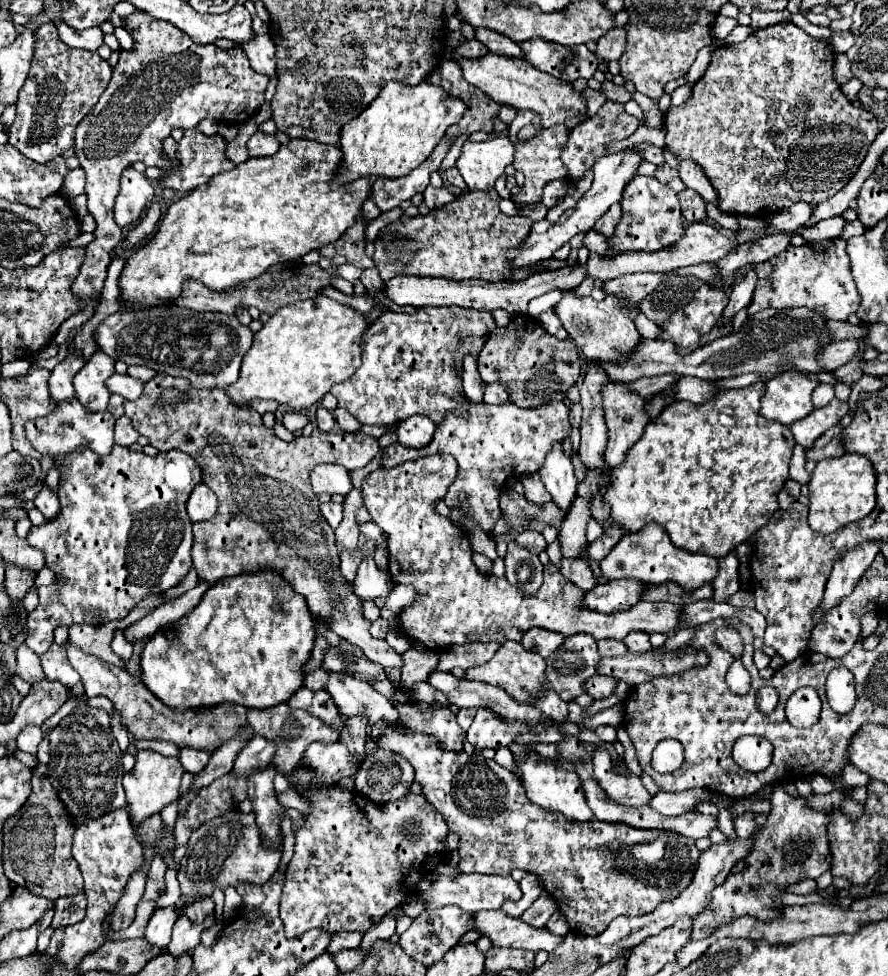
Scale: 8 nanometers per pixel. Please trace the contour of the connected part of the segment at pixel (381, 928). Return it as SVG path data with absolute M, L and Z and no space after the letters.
M401 906L391 910L379 924L372 926L363 936L359 952L368 957L374 942L379 938L381 940L389 939L396 932L397 918L400 913L404 913Z

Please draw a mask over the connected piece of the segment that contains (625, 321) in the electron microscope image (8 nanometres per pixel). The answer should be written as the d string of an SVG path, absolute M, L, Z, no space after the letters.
M565 294L561 302L553 308L563 322L563 328L569 332L569 338L577 344L577 348L587 358L597 358L601 362L609 362L619 366L623 358L629 358L637 346L641 344L643 336L637 332L635 318L639 314L639 308L627 300L627 296L609 294L605 300L595 302L591 296L577 298L573 294Z

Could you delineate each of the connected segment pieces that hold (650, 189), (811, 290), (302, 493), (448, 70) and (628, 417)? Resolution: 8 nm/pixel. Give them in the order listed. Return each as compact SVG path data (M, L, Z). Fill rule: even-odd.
M639 176L635 182L627 184L623 192L623 218L615 228L615 238L611 242L609 256L623 250L659 250L663 246L675 244L683 236L683 218L677 194L663 186L655 176Z
M843 238L805 242L803 246L789 244L787 250L769 258L767 262L753 266L757 274L757 284L753 290L751 304L747 306L747 314L753 316L759 310L775 308L809 308L815 314L821 314L827 320L845 322L849 314L855 314L861 298L855 290L855 282L851 278L851 266L845 252Z
M155 374L155 378L151 378L145 384L141 398L133 402L125 402L125 416L129 416L133 428L141 436L147 436L151 446L155 446L159 452L167 452L171 448L187 452L201 466L203 484L209 486L219 498L219 508L215 518L193 526L193 536L195 536L193 566L199 572L199 580L207 580L209 584L215 584L221 578L273 570L281 578L285 578L297 594L305 596L311 614L327 622L337 636L359 646L369 660L381 666L401 668L399 654L385 640L377 640L369 634L371 622L363 616L363 600L353 594L351 582L347 582L345 576L341 574L337 538L333 528L327 526L327 520L321 518L319 500L311 488L311 478L309 478L309 472L317 464L325 464L325 462L335 462L339 466L347 466L349 470L363 468L379 450L375 438L365 436L363 432L331 434L331 432L313 430L311 436L301 436L293 442L283 442L263 426L259 412L255 412L253 408L233 406L223 390L219 388L193 390L189 388L189 382L185 378L173 378L167 374ZM171 386L191 392L189 402L185 406L177 406L169 410L153 408L153 402L159 398L163 388L171 388Z
M443 62L441 68L439 68L439 74L441 74L441 78L451 82L449 94L453 98L459 98L459 100L463 100L467 104L461 122L451 126L445 132L445 138L453 140L453 138L459 138L459 136L465 136L465 134L473 134L473 132L497 134L497 130L493 128L493 120L499 118L501 104L493 102L481 90L477 90L471 84L467 84L465 78L463 78L461 66L455 64L455 62Z
M611 382L611 386L603 392L603 410L609 428L603 462L609 470L621 466L627 450L641 438L643 428L649 422L643 412L643 404L645 402L639 402L639 398L635 398L629 390L615 386L615 382Z

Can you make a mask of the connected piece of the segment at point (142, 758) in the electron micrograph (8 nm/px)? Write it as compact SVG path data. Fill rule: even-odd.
M139 750L135 756L135 766L131 772L123 774L123 788L127 794L127 810L131 816L133 830L139 832L141 824L151 818L153 814L161 812L167 804L179 798L179 788L181 788L181 778L183 778L183 766L177 758L167 758L161 756L153 750Z

